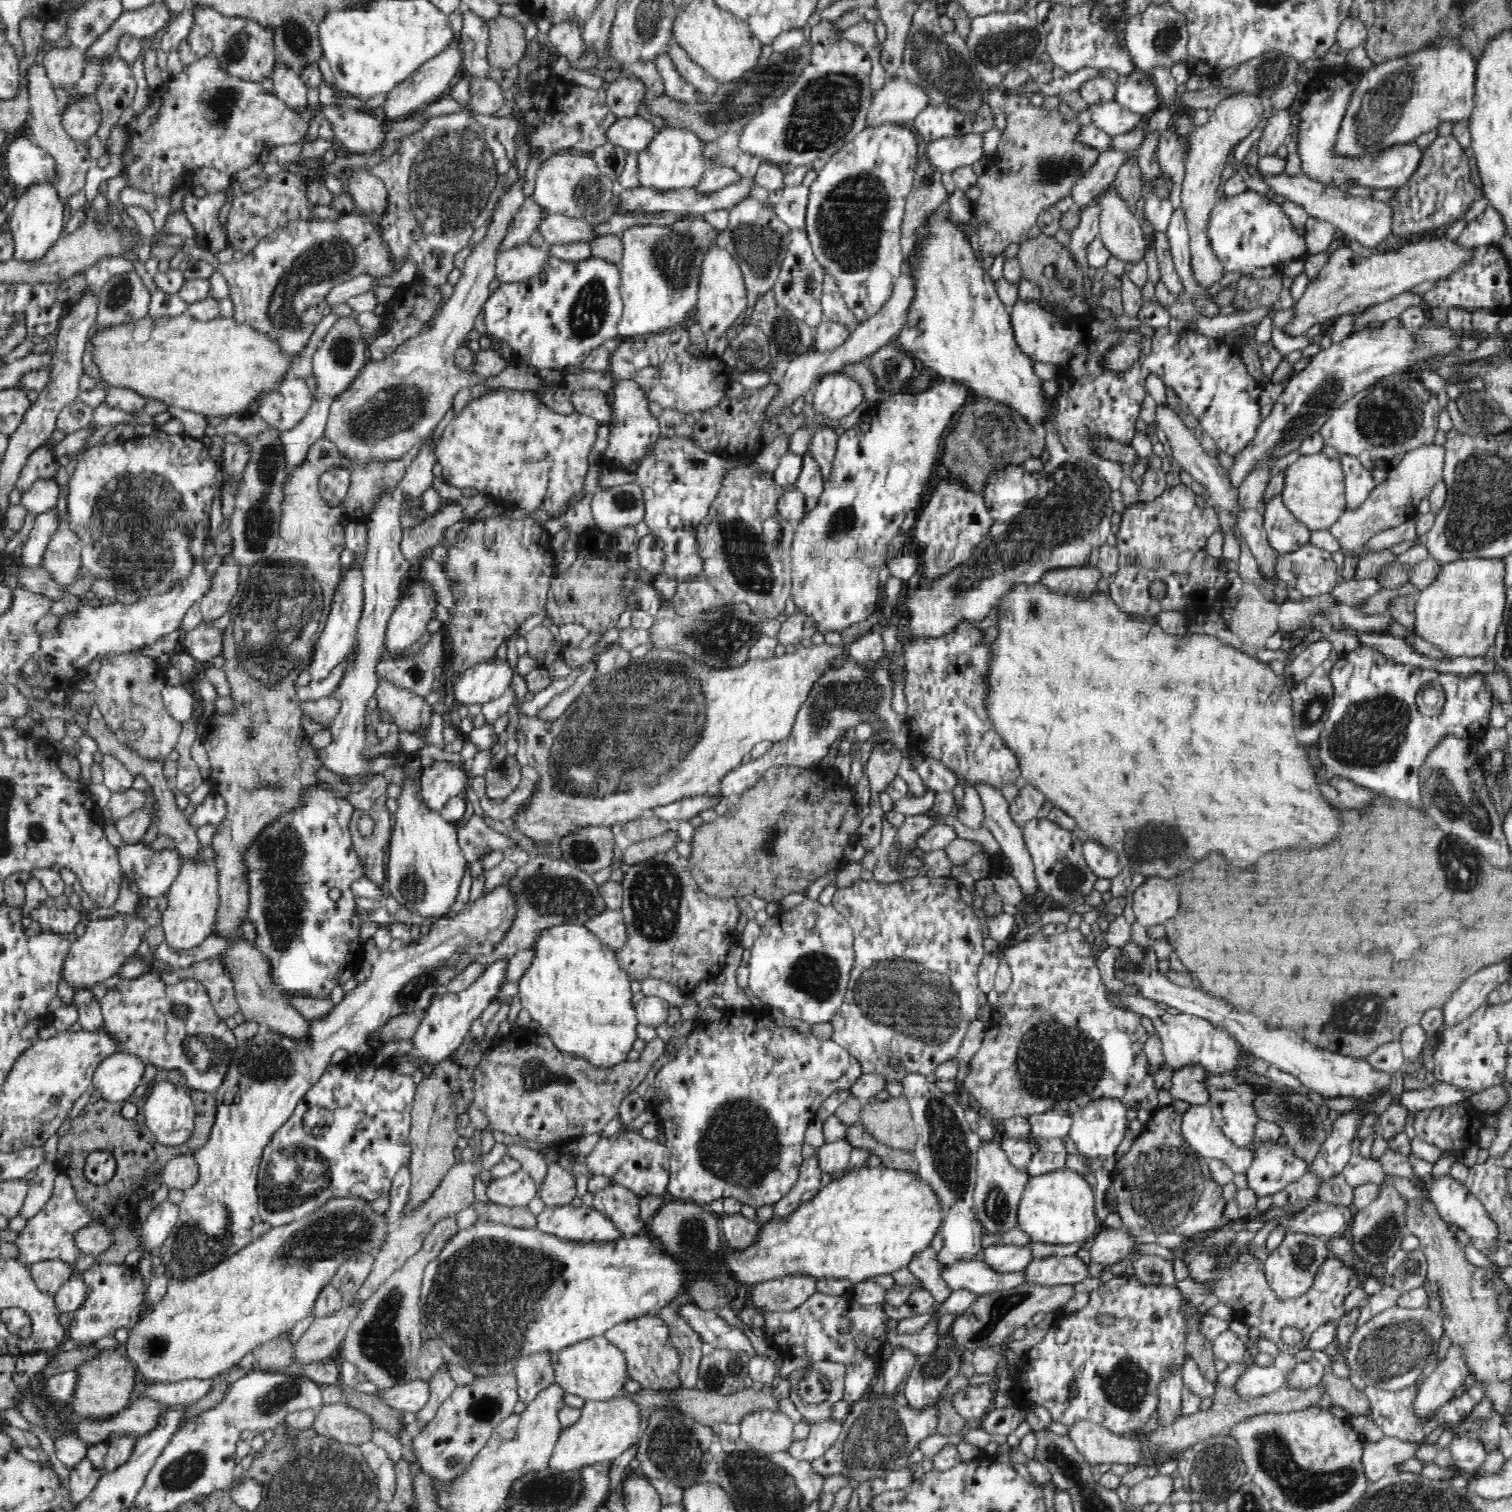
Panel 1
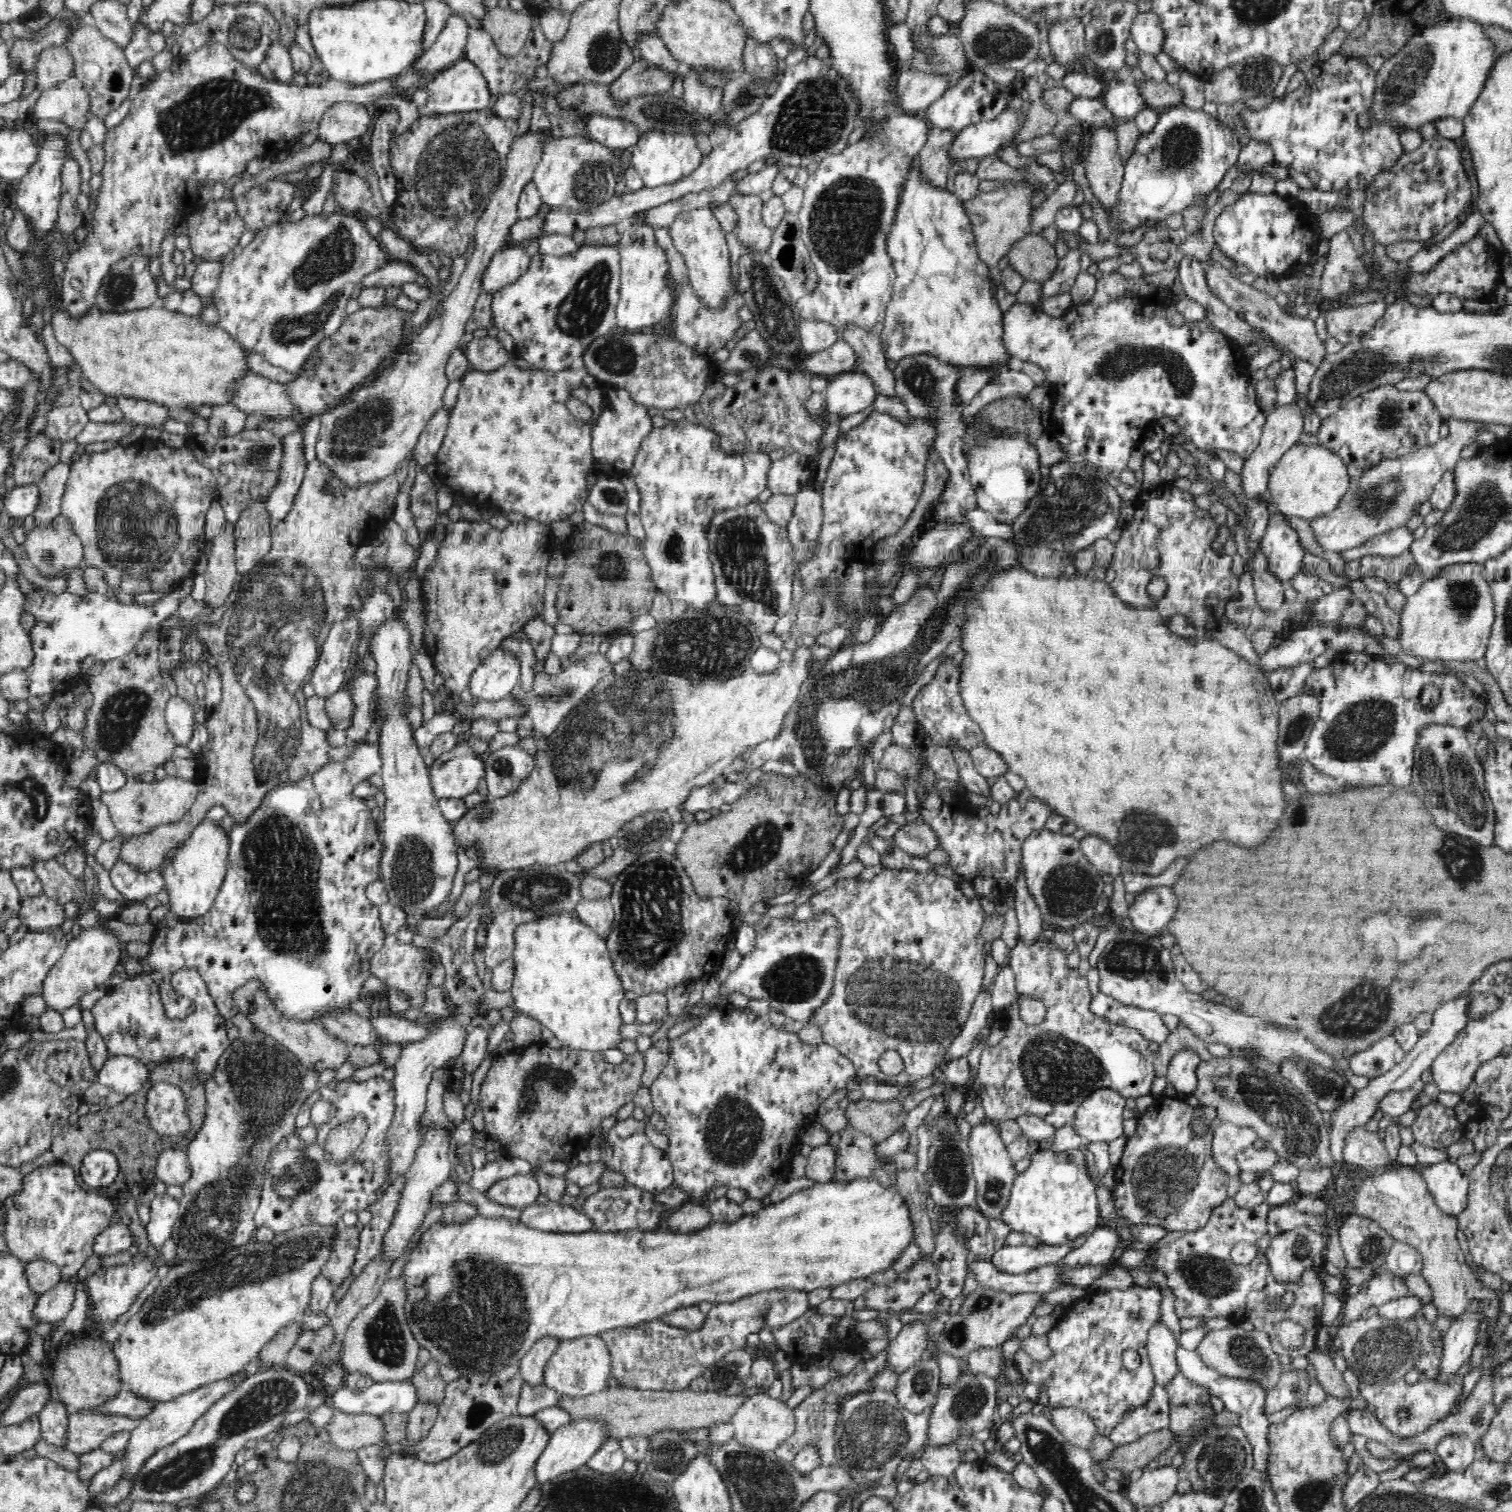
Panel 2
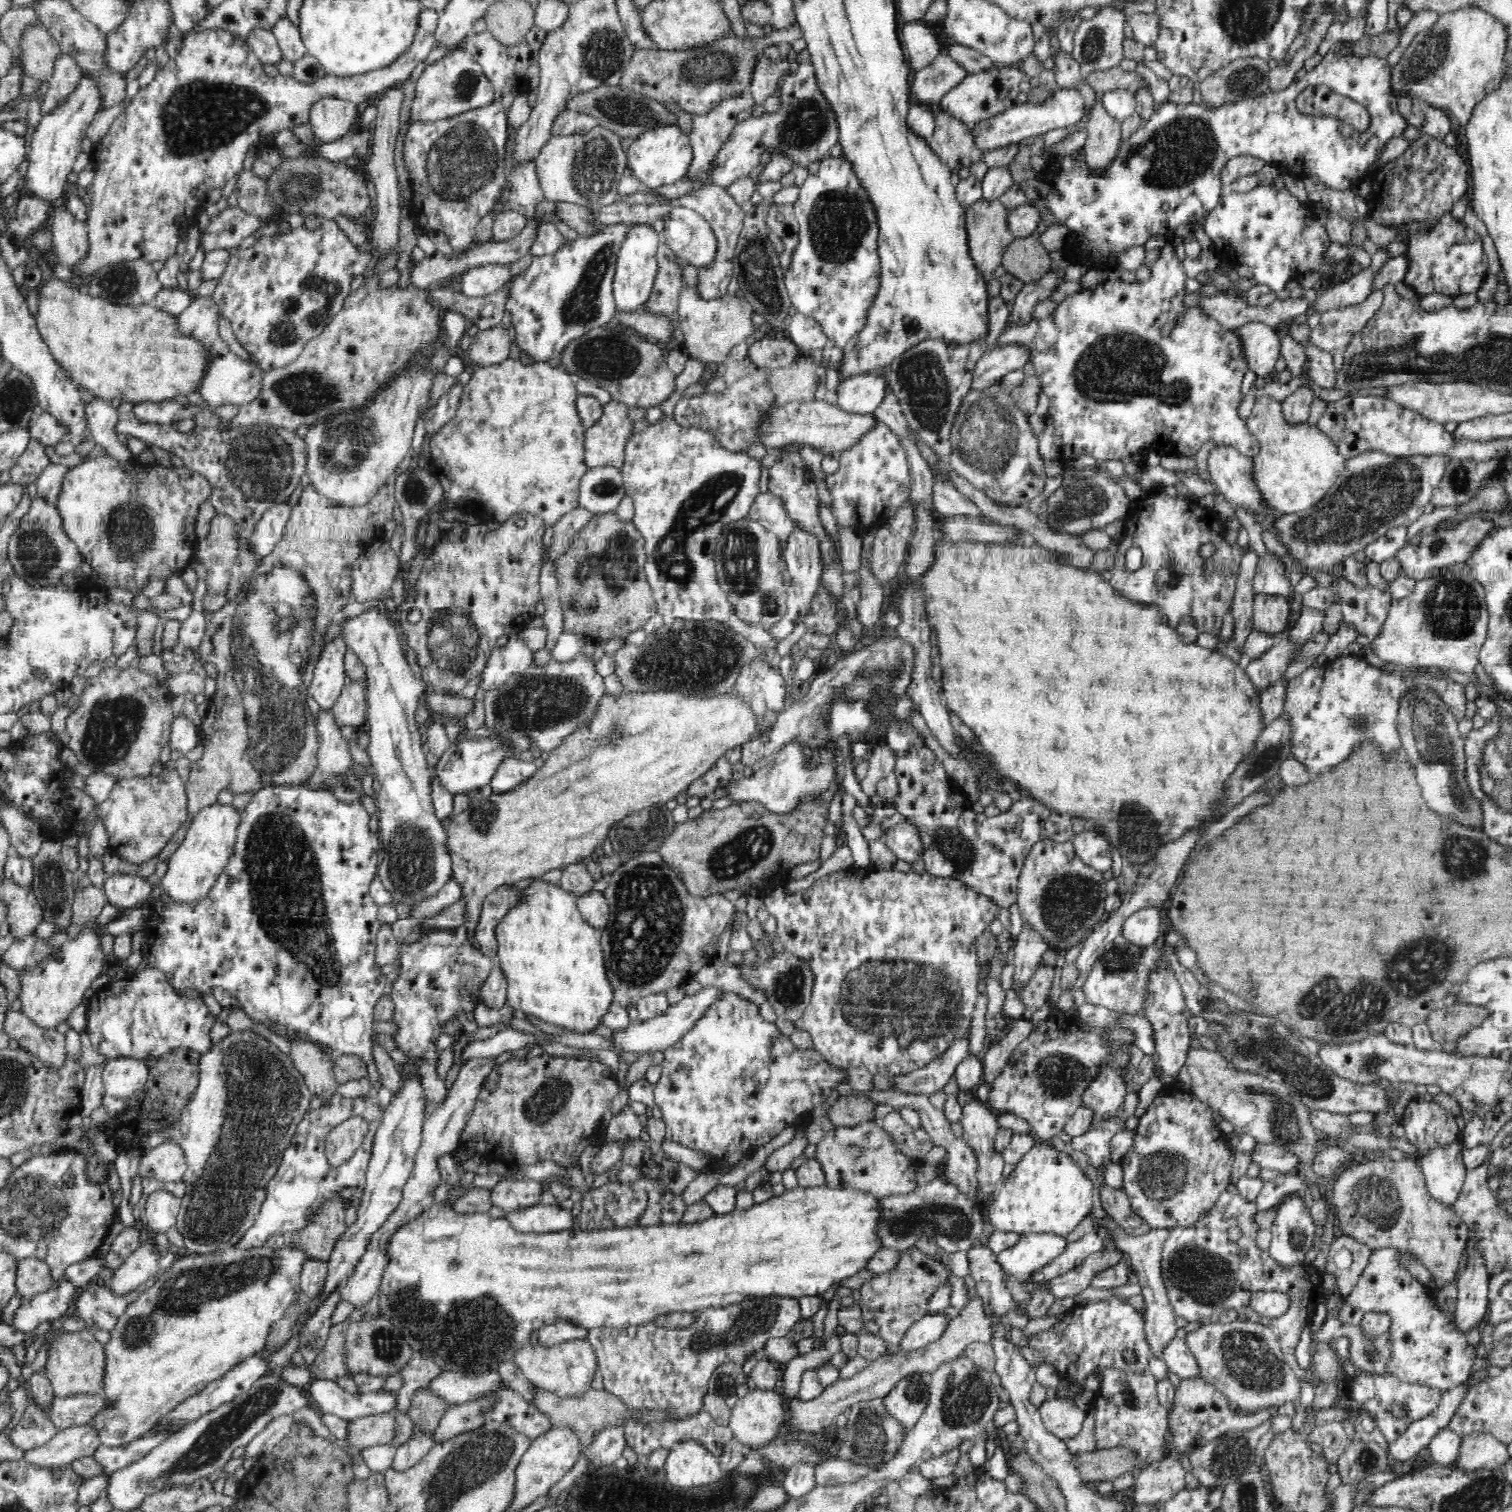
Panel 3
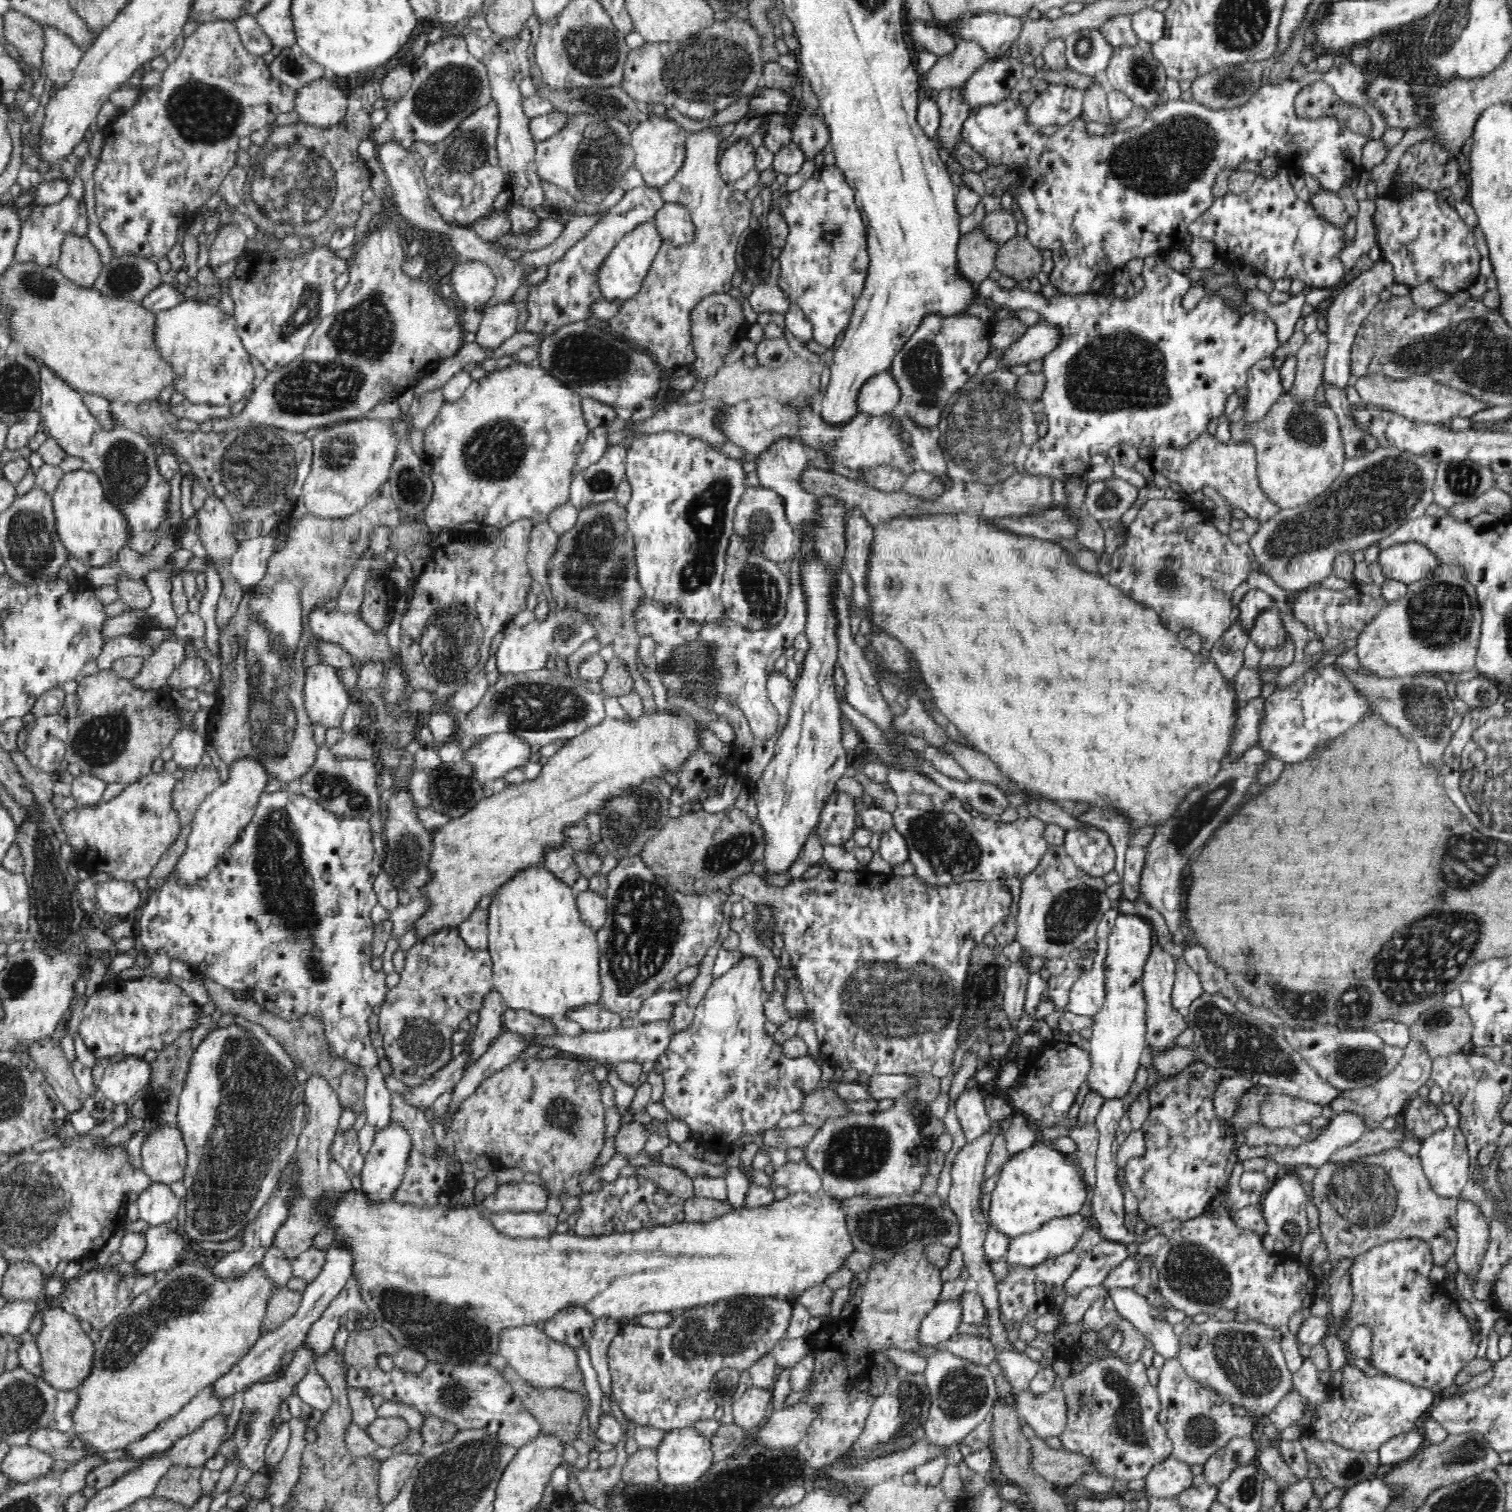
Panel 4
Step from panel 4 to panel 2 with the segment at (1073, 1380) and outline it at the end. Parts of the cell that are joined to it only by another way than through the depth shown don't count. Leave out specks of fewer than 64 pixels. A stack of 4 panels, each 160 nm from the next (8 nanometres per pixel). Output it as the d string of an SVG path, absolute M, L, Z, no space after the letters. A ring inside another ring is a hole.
M1157 1385L1153 1400L1118 1424L1107 1438L1116 1447L1130 1444L1144 1433L1168 1427L1170 1414L1171 1406L1167 1391Z

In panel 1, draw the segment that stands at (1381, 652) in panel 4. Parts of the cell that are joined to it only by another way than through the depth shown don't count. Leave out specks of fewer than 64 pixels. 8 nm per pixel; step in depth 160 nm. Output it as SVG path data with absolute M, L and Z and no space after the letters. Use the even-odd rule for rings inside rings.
M1472 557L1446 563L1440 568L1438 578L1422 588L1416 596L1415 629L1417 635L1428 643L1436 644L1446 655L1475 657L1485 655L1495 644L1496 634L1506 610L1506 563L1504 557Z

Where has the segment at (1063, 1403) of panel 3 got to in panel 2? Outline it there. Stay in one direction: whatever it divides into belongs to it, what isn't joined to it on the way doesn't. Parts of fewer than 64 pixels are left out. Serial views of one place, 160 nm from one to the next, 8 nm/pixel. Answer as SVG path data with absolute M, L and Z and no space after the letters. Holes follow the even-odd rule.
M1052 1409L1052 1424L1062 1433L1070 1444L1078 1448L1092 1448L1098 1436L1098 1427L1091 1416L1079 1409Z

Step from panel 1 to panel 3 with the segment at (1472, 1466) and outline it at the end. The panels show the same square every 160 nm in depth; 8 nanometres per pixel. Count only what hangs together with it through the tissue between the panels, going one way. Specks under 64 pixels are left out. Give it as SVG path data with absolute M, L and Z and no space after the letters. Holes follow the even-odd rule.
M1448 1426L1437 1432L1427 1447L1435 1464L1451 1467L1460 1459L1460 1444L1462 1444L1462 1436Z

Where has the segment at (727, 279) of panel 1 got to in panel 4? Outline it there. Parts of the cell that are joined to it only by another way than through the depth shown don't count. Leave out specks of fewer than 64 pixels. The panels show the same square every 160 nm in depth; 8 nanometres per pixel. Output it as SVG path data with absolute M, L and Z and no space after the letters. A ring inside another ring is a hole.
M664 203L656 212L654 223L661 237L674 248L682 248L694 242L696 225L690 211L678 203Z

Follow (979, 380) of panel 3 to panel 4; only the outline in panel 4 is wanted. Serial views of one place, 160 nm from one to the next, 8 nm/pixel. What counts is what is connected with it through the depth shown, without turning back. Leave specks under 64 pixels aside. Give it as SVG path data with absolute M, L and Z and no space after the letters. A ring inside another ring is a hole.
M1046 321L1027 327L1026 332L1010 343L998 360L998 368L1012 369L1020 366L1027 367L1035 360L1044 359L1059 341L1059 332L1051 328Z

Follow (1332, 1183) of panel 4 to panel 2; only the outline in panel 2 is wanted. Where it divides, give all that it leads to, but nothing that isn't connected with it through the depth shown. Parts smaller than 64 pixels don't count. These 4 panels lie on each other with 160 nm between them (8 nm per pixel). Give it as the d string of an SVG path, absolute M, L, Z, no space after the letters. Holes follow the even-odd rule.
M1397 1164L1385 1171L1362 1176L1356 1184L1353 1196L1355 1213L1367 1216L1380 1223L1380 1227L1388 1230L1396 1237L1396 1241L1415 1246L1423 1256L1421 1275L1432 1290L1432 1304L1437 1314L1446 1316L1451 1323L1457 1322L1471 1310L1471 1314L1479 1314L1478 1346L1488 1347L1491 1342L1491 1329L1502 1314L1502 1289L1490 1290L1484 1282L1474 1276L1466 1262L1466 1254L1460 1248L1456 1237L1459 1223L1454 1216L1444 1214L1435 1203L1427 1184L1420 1173L1420 1167Z

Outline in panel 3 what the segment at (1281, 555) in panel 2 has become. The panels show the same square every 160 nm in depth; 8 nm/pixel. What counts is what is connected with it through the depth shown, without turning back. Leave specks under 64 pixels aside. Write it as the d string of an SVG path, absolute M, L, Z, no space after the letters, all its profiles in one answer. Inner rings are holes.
M1268 549L1268 552L1258 561L1256 576L1252 584L1254 594L1262 592L1288 596L1292 584L1288 578L1288 566L1282 560L1282 556Z

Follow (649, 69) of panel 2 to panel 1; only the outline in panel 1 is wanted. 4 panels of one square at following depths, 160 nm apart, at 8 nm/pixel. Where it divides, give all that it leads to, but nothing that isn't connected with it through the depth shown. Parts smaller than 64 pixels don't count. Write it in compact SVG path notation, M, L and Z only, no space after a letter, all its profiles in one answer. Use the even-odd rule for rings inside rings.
M635 75L618 77L606 90L606 102L618 119L636 115L636 109L646 93L646 86Z

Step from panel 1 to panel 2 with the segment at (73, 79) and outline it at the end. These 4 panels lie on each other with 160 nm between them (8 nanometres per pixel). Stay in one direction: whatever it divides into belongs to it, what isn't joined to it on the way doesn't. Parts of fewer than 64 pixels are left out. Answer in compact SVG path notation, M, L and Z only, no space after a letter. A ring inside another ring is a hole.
M52 45L38 56L33 70L36 75L35 89L43 93L75 76L74 57L65 45Z

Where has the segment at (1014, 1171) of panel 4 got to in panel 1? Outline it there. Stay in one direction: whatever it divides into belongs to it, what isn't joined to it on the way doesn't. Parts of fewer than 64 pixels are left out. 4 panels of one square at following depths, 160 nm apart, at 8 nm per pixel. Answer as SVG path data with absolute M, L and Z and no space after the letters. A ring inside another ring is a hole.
M1064 1168L1050 1174L1029 1178L1020 1206L1018 1228L1030 1235L1033 1242L1068 1245L1086 1241L1100 1232L1101 1225L1094 1212L1092 1187L1076 1170Z

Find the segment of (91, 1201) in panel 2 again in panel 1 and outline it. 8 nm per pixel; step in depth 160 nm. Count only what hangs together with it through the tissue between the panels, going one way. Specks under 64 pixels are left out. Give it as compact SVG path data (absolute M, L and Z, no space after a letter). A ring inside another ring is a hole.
M60 1172L54 1182L52 1198L48 1200L44 1210L28 1219L26 1228L18 1233L18 1238L16 1238L16 1246L18 1246L17 1258L20 1262L29 1266L43 1260L60 1259L75 1267L80 1252L75 1248L73 1232L94 1222L96 1222L95 1218L90 1216L84 1206L78 1202L68 1175Z

